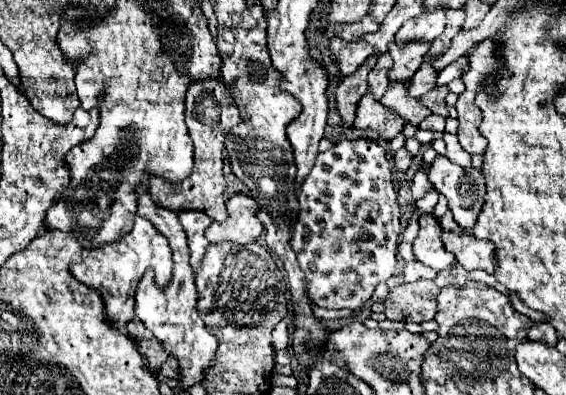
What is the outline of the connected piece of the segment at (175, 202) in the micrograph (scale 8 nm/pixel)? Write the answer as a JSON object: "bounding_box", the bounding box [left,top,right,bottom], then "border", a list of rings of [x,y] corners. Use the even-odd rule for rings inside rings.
{"bounding_box":[149,77,239,221],"border":[[[207,77],[193,81],[187,87],[187,101],[185,101],[185,117],[187,129],[195,145],[195,167],[187,179],[181,183],[171,183],[159,175],[149,179],[149,193],[155,203],[161,207],[169,207],[173,211],[179,209],[201,209],[211,219],[223,221],[225,211],[225,177],[223,177],[223,155],[225,155],[225,137],[239,123],[237,105],[233,105],[231,87],[223,81],[223,77]],[[229,95],[229,99],[227,99]]]}

